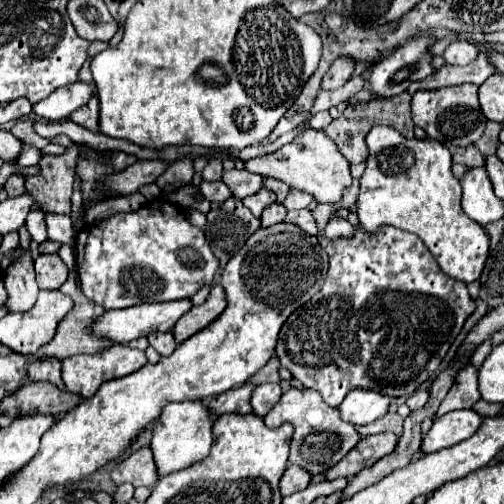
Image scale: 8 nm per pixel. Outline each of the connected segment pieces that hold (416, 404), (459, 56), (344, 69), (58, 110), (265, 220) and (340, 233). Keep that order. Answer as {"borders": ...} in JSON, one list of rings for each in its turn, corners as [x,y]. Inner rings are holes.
{"borders":[[[[416,390],[416,392],[406,400],[406,404],[410,406],[410,410],[422,408],[426,402],[428,402],[428,392],[426,392],[426,390],[424,390],[424,392],[418,392],[418,390]]],[[[452,42],[446,50],[444,50],[444,60],[448,62],[448,64],[456,64],[456,66],[466,66],[466,64],[470,64],[474,58],[476,58],[476,54],[478,54],[478,50],[472,46],[472,44],[468,44],[468,42]]],[[[338,58],[330,66],[330,70],[326,72],[326,76],[322,78],[322,90],[336,90],[336,88],[344,86],[350,80],[350,76],[352,76],[354,66],[356,64],[350,58]]],[[[74,82],[72,86],[64,86],[60,90],[54,90],[48,98],[42,102],[36,102],[32,110],[44,118],[44,120],[66,120],[68,114],[72,114],[76,108],[86,104],[92,96],[94,88],[84,82]]],[[[272,204],[264,210],[260,222],[262,226],[274,226],[274,224],[280,224],[286,220],[286,208],[282,204]]],[[[328,222],[324,228],[324,238],[336,240],[336,238],[350,238],[352,234],[356,234],[356,228],[350,222]]]]}

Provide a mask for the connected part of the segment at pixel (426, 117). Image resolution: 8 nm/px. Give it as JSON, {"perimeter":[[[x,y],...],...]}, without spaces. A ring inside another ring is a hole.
{"perimeter":[[[472,84],[416,92],[412,98],[412,120],[416,126],[426,130],[426,134],[432,140],[450,146],[474,144],[484,134],[484,126],[486,126],[486,118],[478,104],[478,86]]]}

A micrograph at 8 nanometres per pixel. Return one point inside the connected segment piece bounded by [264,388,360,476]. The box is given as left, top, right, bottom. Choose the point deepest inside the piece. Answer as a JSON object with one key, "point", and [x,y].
{"point":[321,439]}

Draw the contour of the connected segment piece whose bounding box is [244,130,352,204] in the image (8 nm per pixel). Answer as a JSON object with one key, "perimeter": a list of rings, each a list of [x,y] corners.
{"perimeter":[[[306,130],[294,142],[282,146],[280,150],[272,154],[252,158],[244,166],[248,172],[274,178],[288,184],[290,188],[308,192],[320,204],[338,204],[342,200],[342,192],[352,184],[348,160],[338,152],[336,144],[324,132],[318,132],[318,130]]]}

